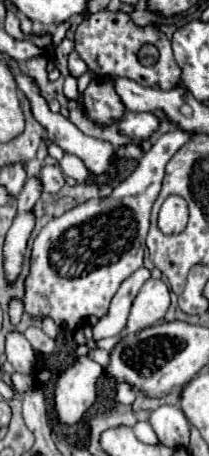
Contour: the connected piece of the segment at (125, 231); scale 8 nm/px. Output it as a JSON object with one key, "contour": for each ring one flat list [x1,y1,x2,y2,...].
{"contour":[[180,129,164,133,138,161,134,173,118,183,110,197,90,199,52,219,34,239,30,271,24,281,24,307,34,319,50,317,64,331,76,331,84,319,102,319,122,281,142,267,150,209,158,197,170,157,190,139]]}

